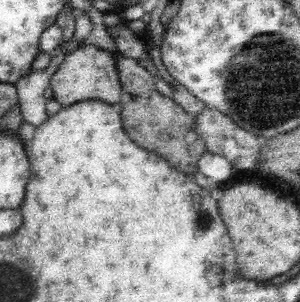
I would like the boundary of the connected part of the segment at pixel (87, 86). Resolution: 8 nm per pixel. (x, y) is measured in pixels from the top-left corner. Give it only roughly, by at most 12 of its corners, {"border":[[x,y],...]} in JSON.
{"border":[[78,46],[49,81],[62,108],[125,96],[117,58]]}

